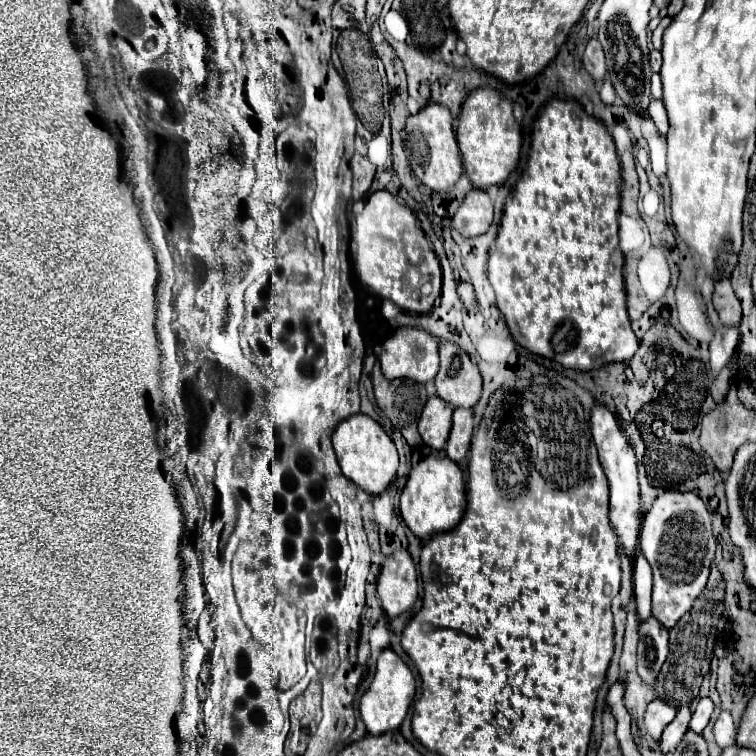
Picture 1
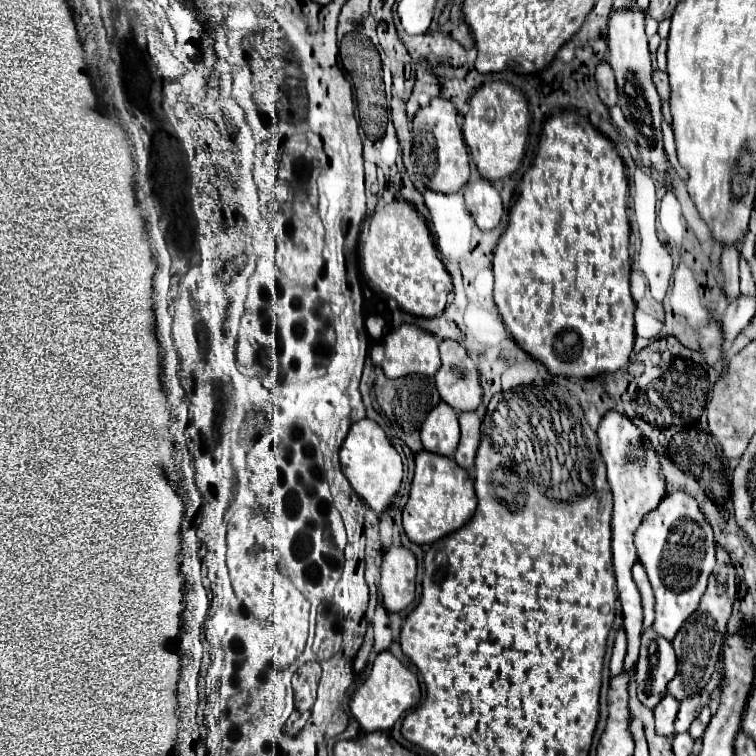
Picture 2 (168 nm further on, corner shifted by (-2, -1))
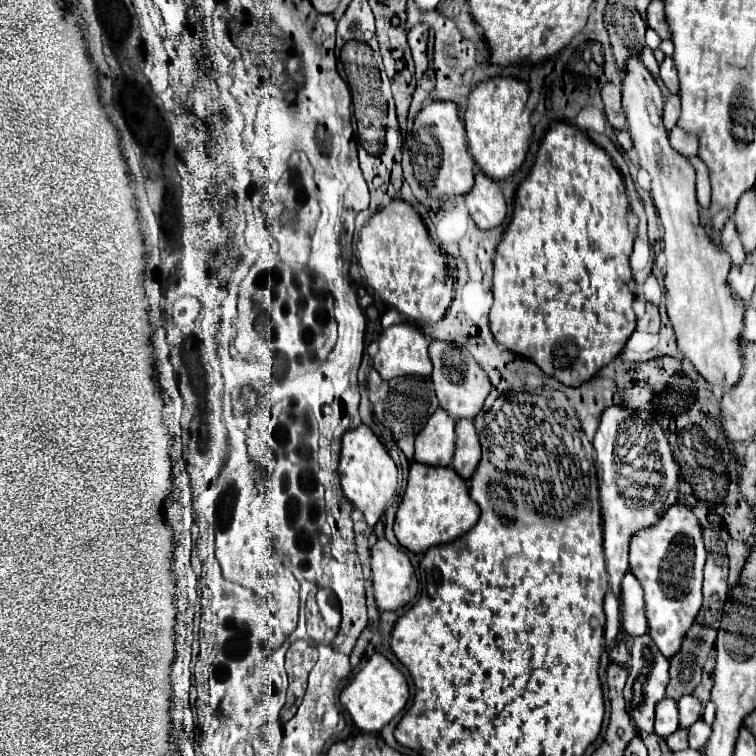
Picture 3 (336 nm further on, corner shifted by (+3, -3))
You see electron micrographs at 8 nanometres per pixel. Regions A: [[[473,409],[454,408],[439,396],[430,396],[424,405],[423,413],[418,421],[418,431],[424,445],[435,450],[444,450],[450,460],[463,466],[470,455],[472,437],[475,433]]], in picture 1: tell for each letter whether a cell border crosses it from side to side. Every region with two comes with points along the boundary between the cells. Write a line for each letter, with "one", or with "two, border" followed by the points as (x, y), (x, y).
A: two, border (454, 408), (451, 415), (450, 432), (443, 446), (444, 449)

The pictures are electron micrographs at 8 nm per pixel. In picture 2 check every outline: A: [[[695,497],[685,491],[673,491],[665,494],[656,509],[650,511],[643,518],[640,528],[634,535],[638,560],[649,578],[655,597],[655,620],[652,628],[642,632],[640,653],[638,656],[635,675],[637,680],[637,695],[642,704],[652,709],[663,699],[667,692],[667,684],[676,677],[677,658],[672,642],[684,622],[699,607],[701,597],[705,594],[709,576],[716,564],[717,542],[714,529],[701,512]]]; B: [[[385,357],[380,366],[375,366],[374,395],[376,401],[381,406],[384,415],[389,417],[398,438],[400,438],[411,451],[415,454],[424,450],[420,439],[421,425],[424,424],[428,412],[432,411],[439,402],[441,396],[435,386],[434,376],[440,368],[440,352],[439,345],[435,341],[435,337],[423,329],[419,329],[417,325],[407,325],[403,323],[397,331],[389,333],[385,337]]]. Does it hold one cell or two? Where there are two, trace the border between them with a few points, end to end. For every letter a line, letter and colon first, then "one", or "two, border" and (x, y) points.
A: two, border (652, 629), (662, 636), (671, 642)
B: two, border (380, 366), (389, 378), (414, 373), (433, 376)

